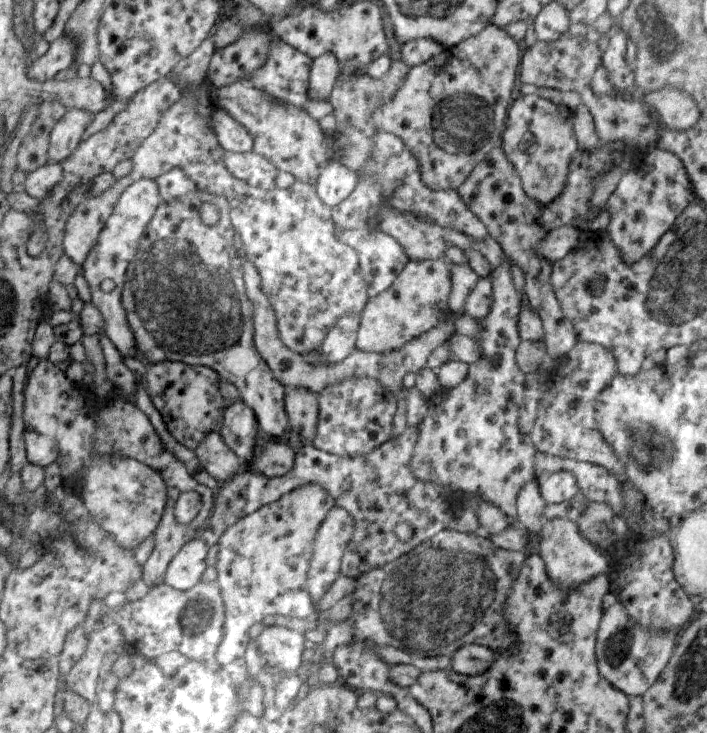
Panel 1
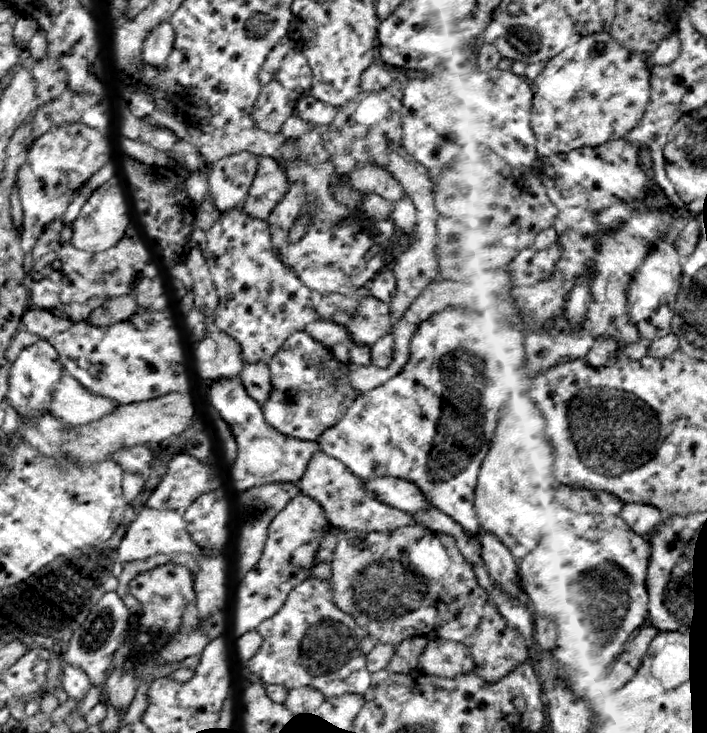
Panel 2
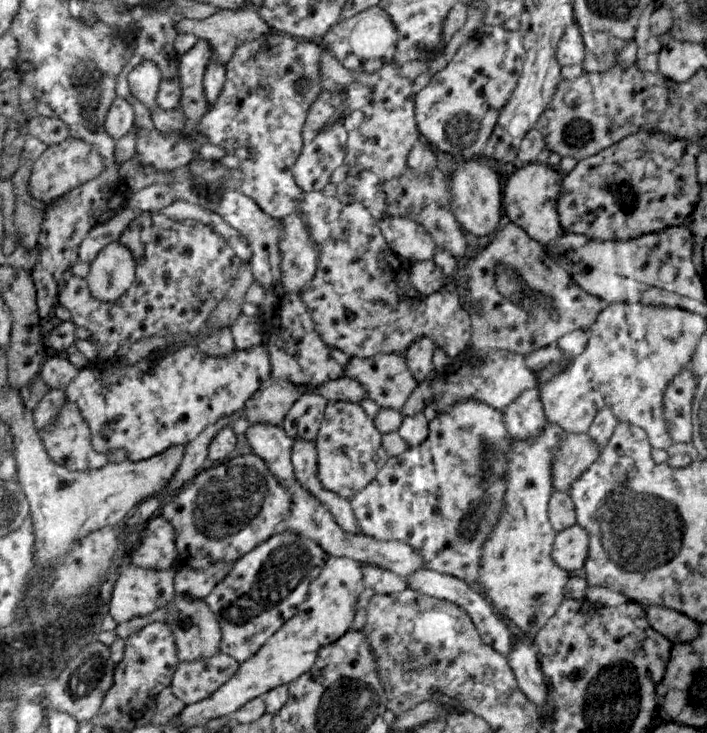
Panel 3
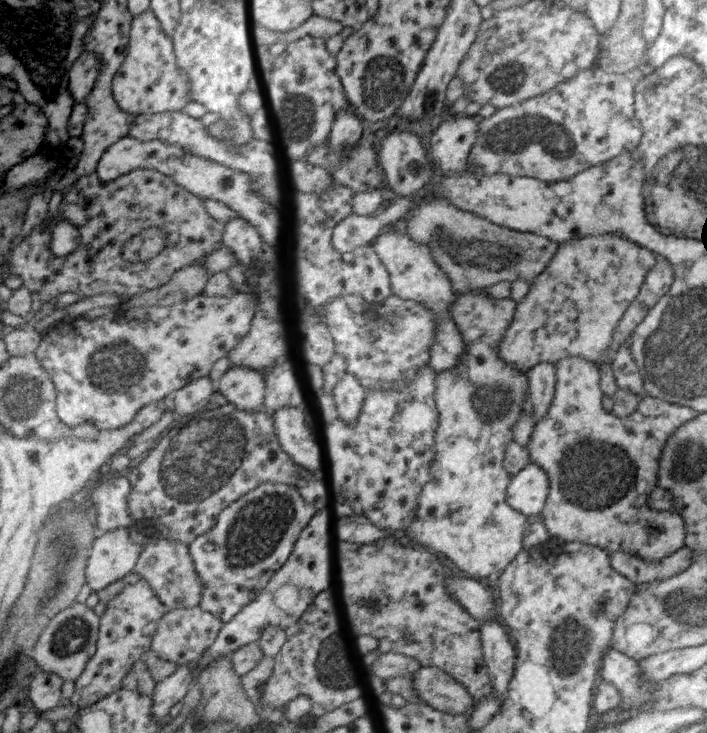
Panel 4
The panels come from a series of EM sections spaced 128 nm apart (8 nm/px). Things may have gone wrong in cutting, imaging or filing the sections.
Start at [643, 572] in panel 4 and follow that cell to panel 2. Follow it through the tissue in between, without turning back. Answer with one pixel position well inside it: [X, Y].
[642, 519]

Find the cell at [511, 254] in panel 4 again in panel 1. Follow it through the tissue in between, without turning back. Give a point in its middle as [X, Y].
[493, 193]

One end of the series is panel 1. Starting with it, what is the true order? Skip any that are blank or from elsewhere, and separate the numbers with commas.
1, 2, 3, 4

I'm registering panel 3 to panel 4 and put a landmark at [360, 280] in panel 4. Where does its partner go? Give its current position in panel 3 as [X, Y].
[442, 326]

